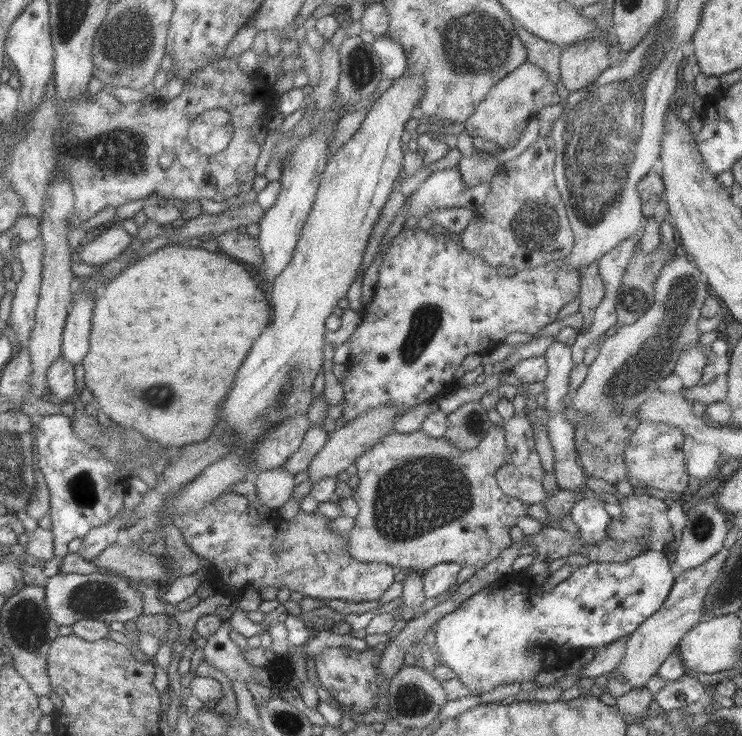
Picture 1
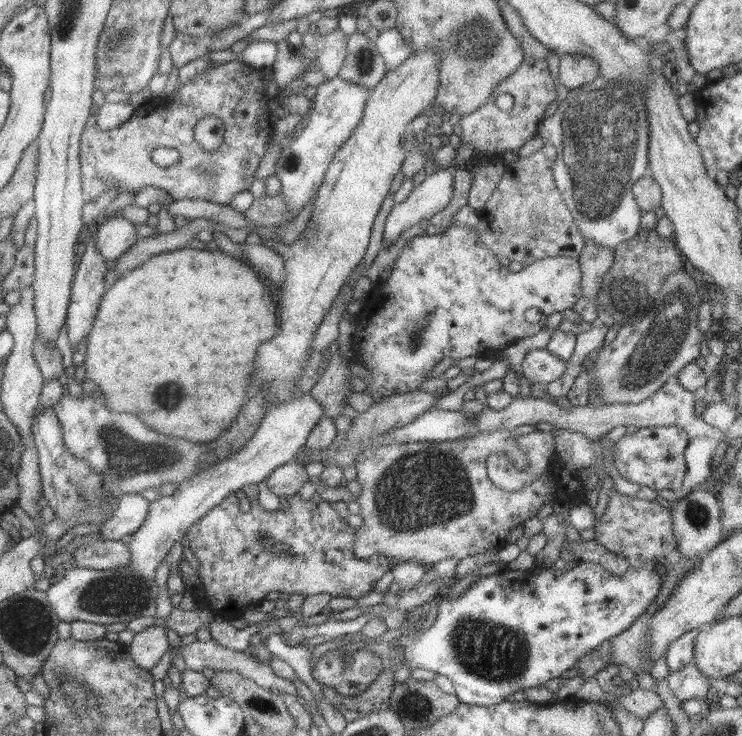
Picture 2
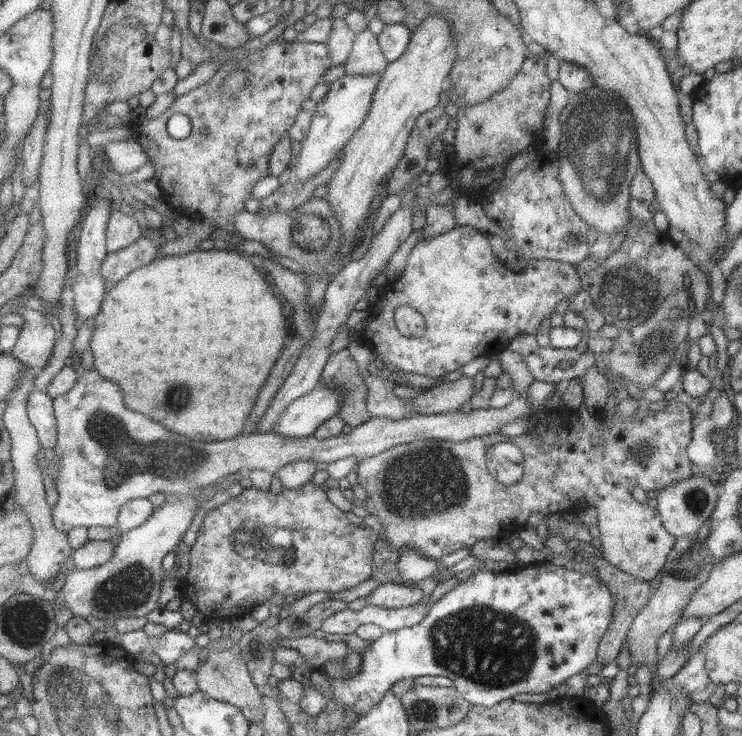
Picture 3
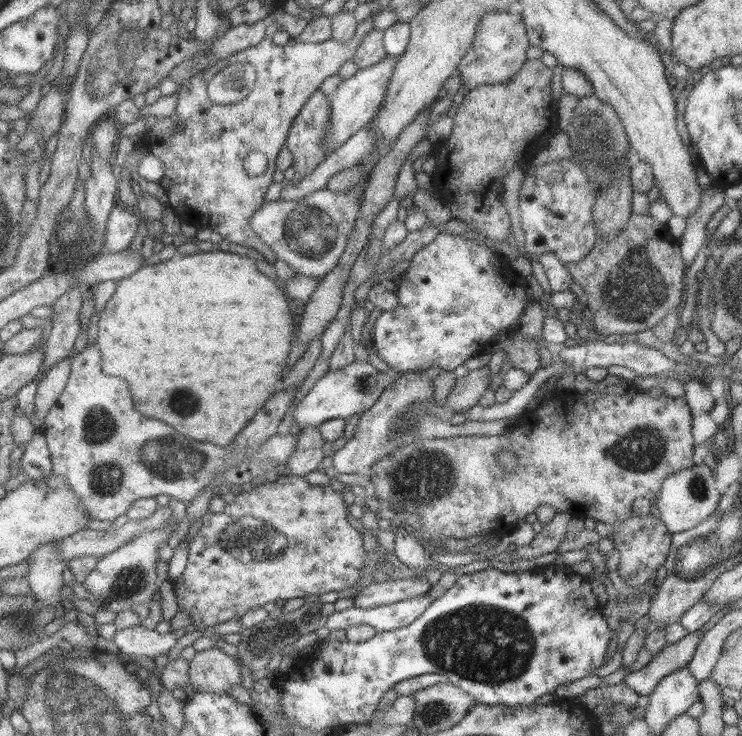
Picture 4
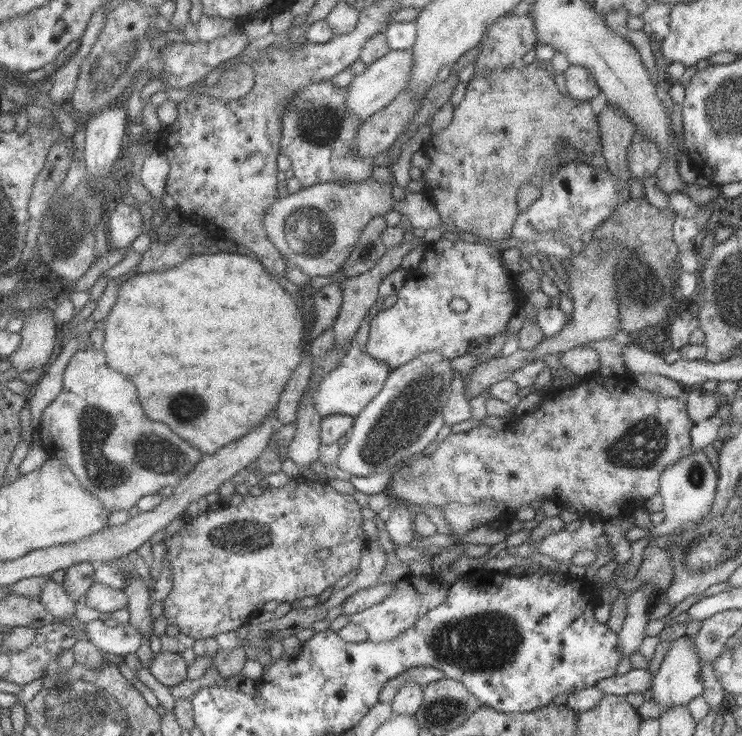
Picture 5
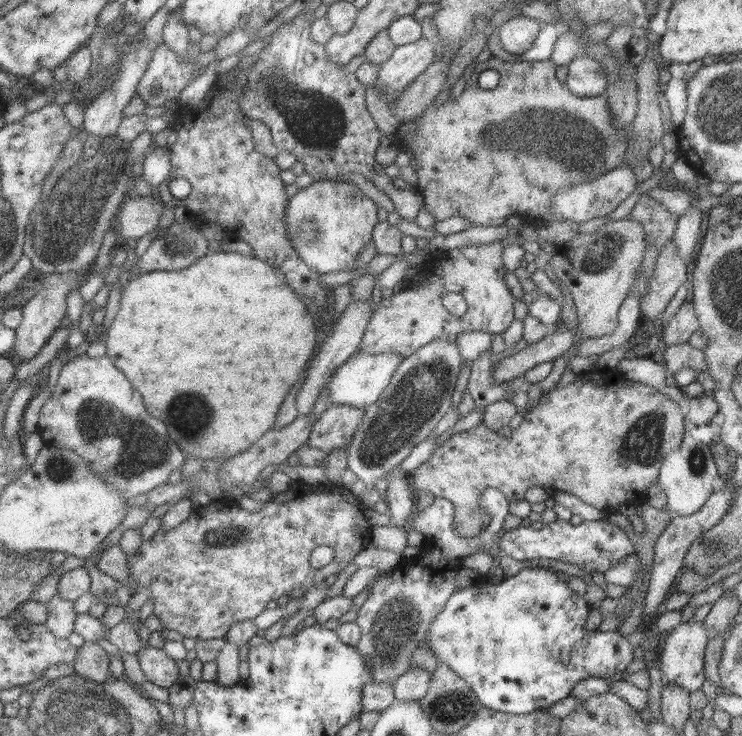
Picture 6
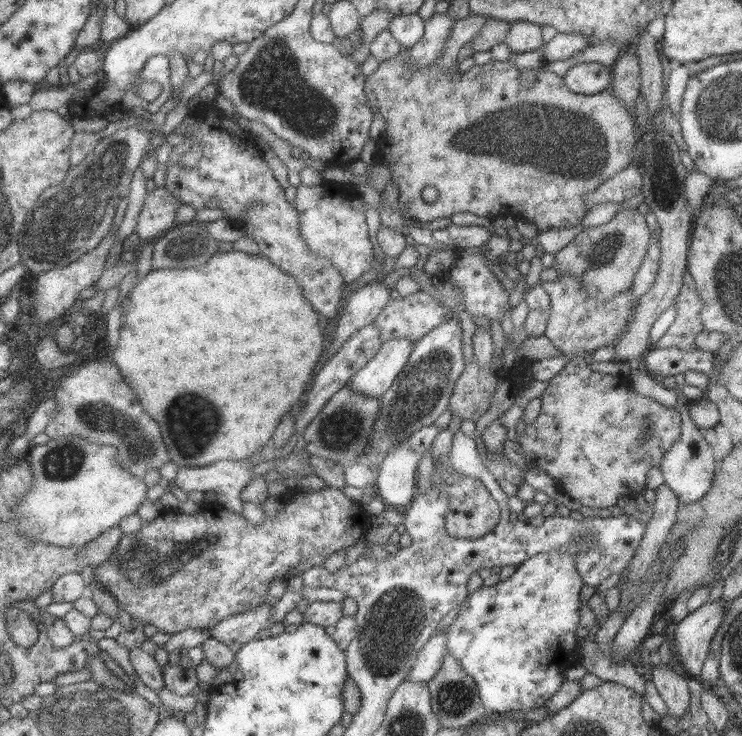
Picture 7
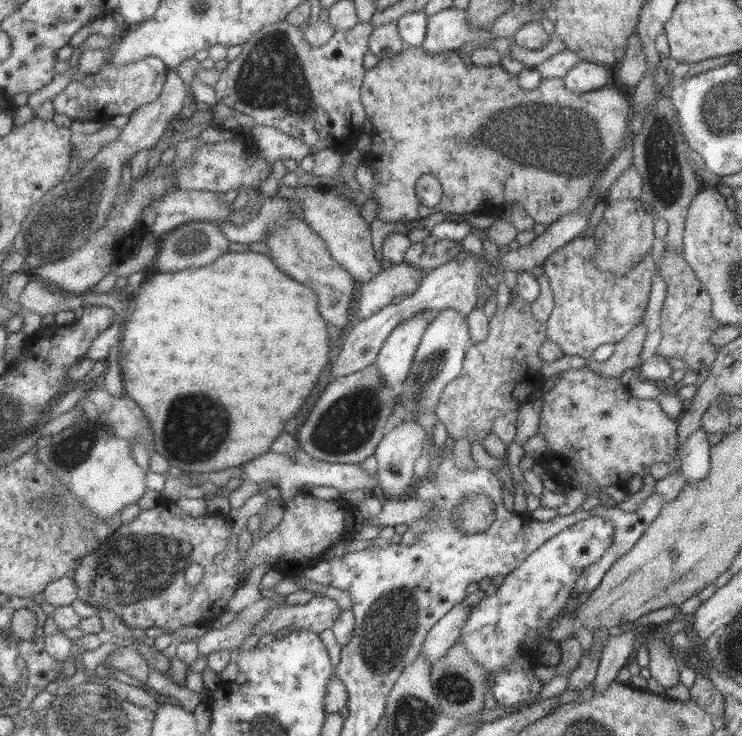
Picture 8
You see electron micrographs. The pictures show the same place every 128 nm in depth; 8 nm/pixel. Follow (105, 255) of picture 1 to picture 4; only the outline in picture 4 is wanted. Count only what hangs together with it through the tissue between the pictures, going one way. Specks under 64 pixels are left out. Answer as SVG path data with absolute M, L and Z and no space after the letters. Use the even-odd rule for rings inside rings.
M116 204L105 226L104 251L116 253L128 248L137 230L139 216L123 205Z

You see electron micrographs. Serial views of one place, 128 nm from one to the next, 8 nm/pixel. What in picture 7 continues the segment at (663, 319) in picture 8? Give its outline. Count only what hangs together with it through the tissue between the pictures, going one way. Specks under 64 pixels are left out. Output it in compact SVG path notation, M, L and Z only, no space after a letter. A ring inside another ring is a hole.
M687 270L683 272L683 282L674 304L677 313L674 322L653 346L656 348L679 348L684 352L697 350L694 339L703 326L699 319L700 301L695 293L694 280Z

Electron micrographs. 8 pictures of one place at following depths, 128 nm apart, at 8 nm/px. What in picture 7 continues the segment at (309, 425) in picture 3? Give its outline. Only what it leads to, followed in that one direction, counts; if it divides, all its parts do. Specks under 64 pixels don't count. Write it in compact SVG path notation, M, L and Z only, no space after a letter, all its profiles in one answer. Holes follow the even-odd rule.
M404 339L383 342L377 354L347 380L349 390L361 396L379 398L403 369L413 344Z

